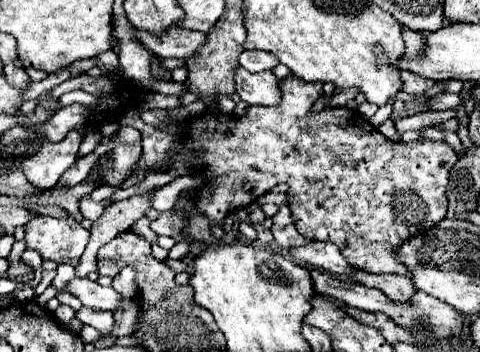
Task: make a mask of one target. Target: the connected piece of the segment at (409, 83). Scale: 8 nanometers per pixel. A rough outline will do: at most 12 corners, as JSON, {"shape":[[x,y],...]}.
{"shape":[[400,70],[404,92],[424,94],[436,82],[410,70]]}

